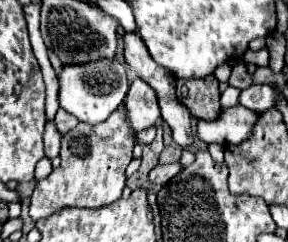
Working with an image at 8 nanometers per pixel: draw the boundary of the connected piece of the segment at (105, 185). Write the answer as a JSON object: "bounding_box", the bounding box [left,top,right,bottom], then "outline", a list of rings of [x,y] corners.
{"bounding_box":[30,109,134,221],"outline":[[[124,109],[114,111],[110,119],[98,125],[78,123],[62,137],[60,167],[54,169],[46,179],[40,179],[36,183],[36,189],[30,199],[30,217],[38,221],[66,207],[98,209],[106,207],[106,203],[114,203],[122,195],[122,189],[126,185],[124,171],[132,161],[132,149],[134,131],[126,119]]]}

